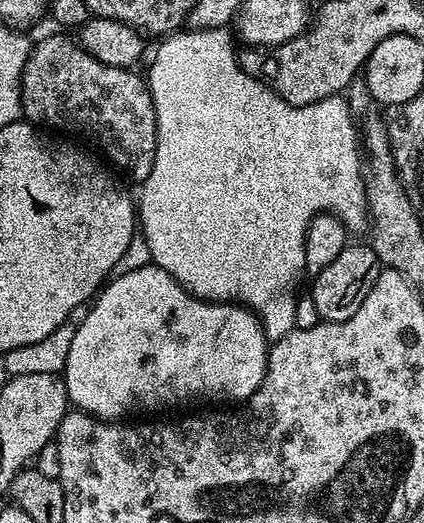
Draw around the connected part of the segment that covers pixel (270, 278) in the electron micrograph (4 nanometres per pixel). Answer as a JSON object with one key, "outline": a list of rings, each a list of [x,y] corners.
{"outline":[[[219,27],[218,29],[202,29],[201,31],[193,31],[191,29],[181,29],[167,37],[159,40],[160,48],[156,51],[156,56],[152,59],[152,68],[146,71],[146,82],[150,93],[154,97],[154,105],[156,106],[156,156],[154,157],[154,169],[150,169],[150,177],[146,177],[142,180],[142,186],[144,187],[138,191],[138,227],[146,237],[146,243],[150,247],[150,253],[152,254],[151,262],[155,266],[166,269],[166,273],[170,273],[170,277],[174,277],[174,281],[181,283],[185,289],[190,292],[191,295],[197,295],[199,299],[208,299],[211,303],[239,303],[246,307],[251,307],[252,312],[259,317],[260,323],[264,326],[264,335],[269,341],[275,341],[286,337],[286,333],[290,333],[298,323],[296,320],[296,295],[292,292],[292,286],[300,279],[300,274],[305,274],[304,265],[304,237],[307,233],[307,227],[310,225],[313,218],[316,215],[320,215],[324,212],[328,212],[330,215],[335,215],[344,223],[348,229],[353,227],[360,227],[369,222],[368,218],[368,202],[364,196],[364,178],[360,172],[360,165],[362,162],[362,147],[358,142],[358,127],[354,122],[351,113],[348,112],[348,104],[340,95],[331,95],[326,97],[322,101],[317,103],[311,103],[310,105],[302,105],[301,107],[291,107],[289,103],[282,97],[278,97],[274,94],[269,87],[261,83],[260,80],[254,78],[250,73],[246,73],[244,68],[240,66],[238,62],[238,51],[232,48],[232,39],[234,43],[234,35],[228,27]]]}

